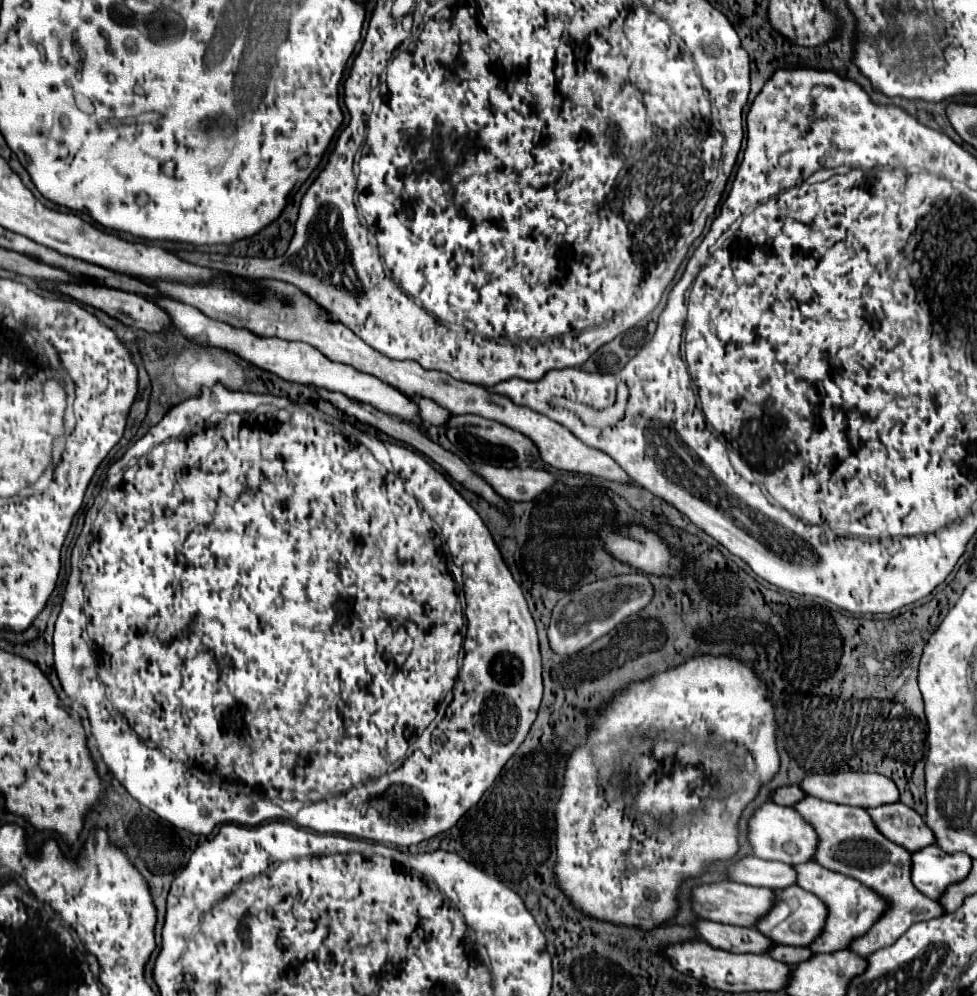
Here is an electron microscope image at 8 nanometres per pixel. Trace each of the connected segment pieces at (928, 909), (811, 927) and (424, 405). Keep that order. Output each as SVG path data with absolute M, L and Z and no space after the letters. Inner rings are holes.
M805 796L805 800L795 802L795 806L791 808L799 812L803 820L811 824L811 828L817 834L817 848L813 854L813 862L821 864L827 870L835 870L839 874L859 880L861 884L875 890L887 902L887 912L879 916L879 920L869 928L869 932L851 940L849 944L851 952L865 958L875 950L897 942L897 938L903 936L915 922L931 920L943 914L943 908L939 908L935 900L923 896L911 884L911 854L905 848L899 848L897 844L887 840L875 828L875 824L871 822L869 814L863 808L843 806L815 796Z
M799 886L777 888L773 892L775 892L775 906L763 918L759 918L759 922L755 924L755 930L759 930L763 936L773 940L775 944L807 946L823 930L823 920L827 916L825 904L817 896L813 896L811 892L805 892Z
M413 398L415 402L417 402L417 406L419 406L419 410L421 410L421 414L423 414L423 420L427 422L427 424L433 424L433 426L443 426L445 422L447 422L447 416L451 416L447 410L443 410L441 406L437 406L435 402L431 402L431 400L427 400L427 398Z

